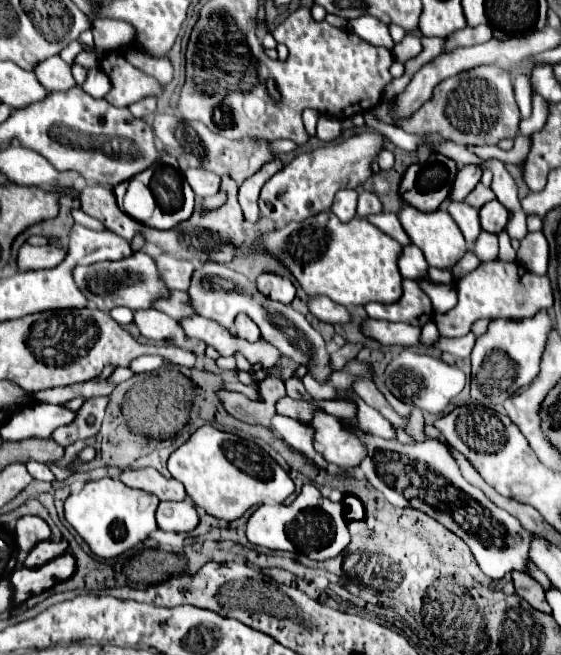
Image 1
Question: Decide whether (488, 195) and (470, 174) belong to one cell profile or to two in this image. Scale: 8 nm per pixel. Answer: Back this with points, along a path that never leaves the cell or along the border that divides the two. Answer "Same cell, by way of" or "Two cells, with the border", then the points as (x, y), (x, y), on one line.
Two cells, with the border (465, 200), (467, 198), (467, 195), (469, 195), (471, 191), (474, 191), (475, 187), (481, 182)

